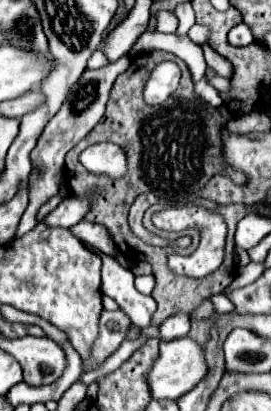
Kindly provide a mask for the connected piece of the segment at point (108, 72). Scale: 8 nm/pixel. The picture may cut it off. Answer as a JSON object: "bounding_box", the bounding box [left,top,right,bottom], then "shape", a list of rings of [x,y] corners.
{"bounding_box":[16,67,126,237],"shape":[[[102,67],[102,69],[86,69],[78,83],[74,83],[68,91],[68,97],[66,101],[62,103],[60,111],[48,121],[48,125],[44,127],[40,139],[38,139],[38,145],[34,147],[34,151],[30,153],[30,159],[32,159],[32,175],[30,175],[30,205],[28,209],[24,211],[22,215],[22,221],[20,221],[20,227],[18,227],[18,233],[16,237],[24,235],[28,229],[32,229],[36,225],[36,213],[38,209],[48,203],[54,195],[58,195],[58,187],[62,183],[62,171],[64,171],[64,157],[66,153],[80,141],[84,139],[92,127],[100,121],[100,117],[104,115],[104,107],[106,107],[106,101],[108,101],[108,95],[110,95],[110,89],[116,81],[116,77],[120,73],[124,73],[126,67]]]}

